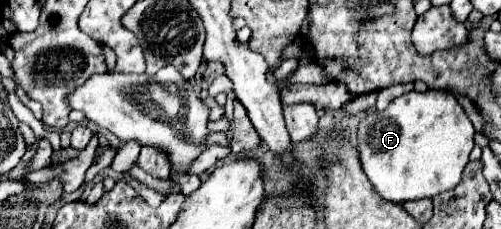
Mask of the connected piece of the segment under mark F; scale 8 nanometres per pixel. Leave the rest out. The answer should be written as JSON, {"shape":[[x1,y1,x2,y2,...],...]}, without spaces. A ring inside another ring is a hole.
{"shape":[[410,91,384,111,370,111,358,127,358,151,364,173,386,201,434,197,450,191,462,179,474,147,474,125,452,91]]}

